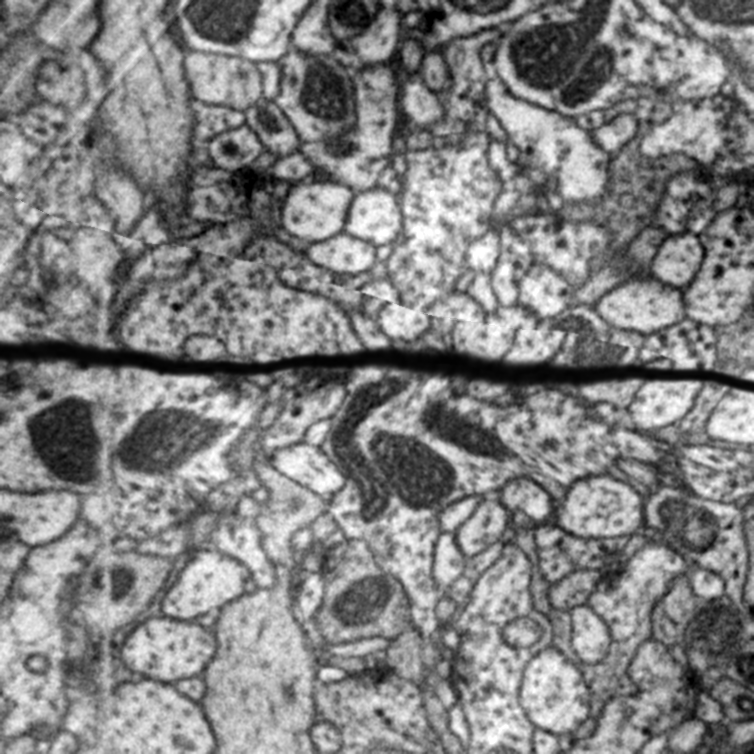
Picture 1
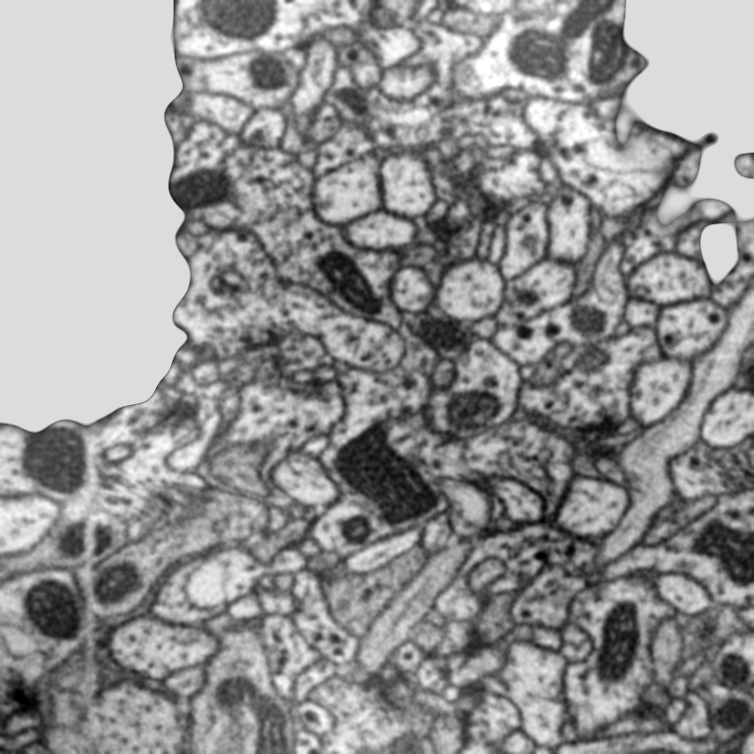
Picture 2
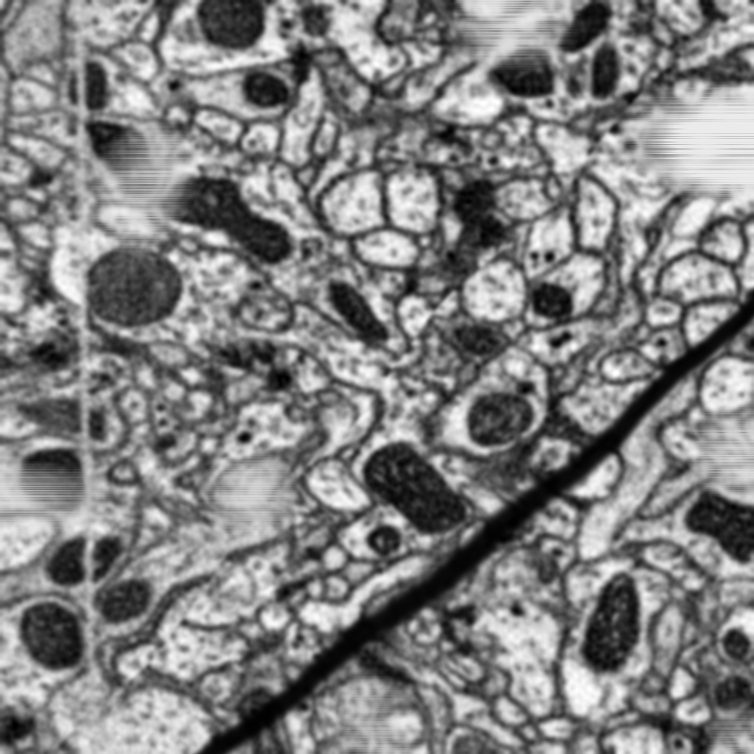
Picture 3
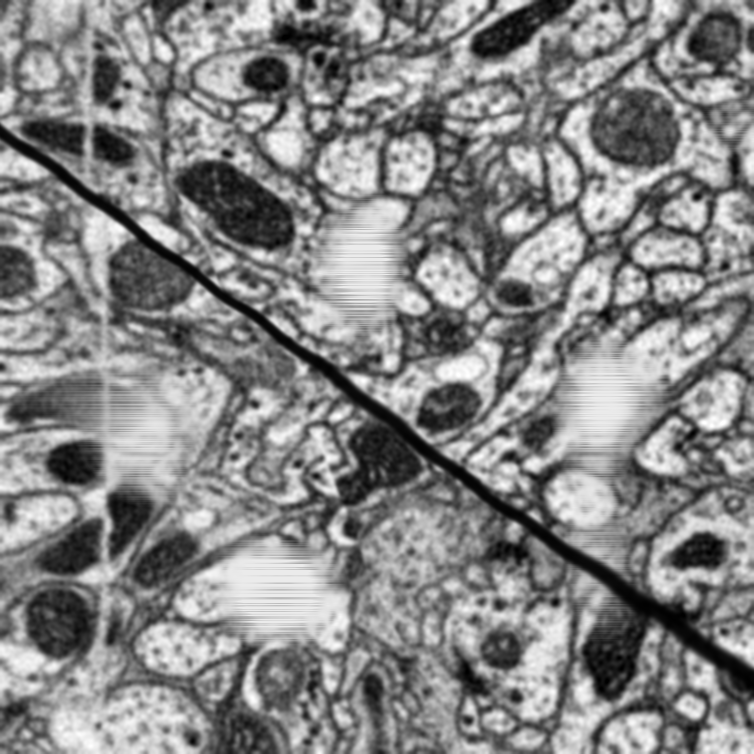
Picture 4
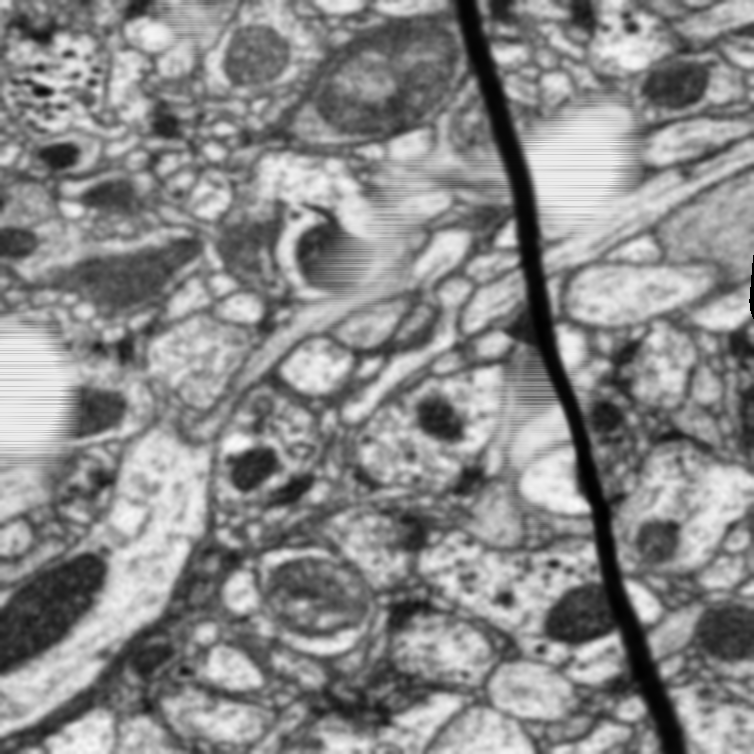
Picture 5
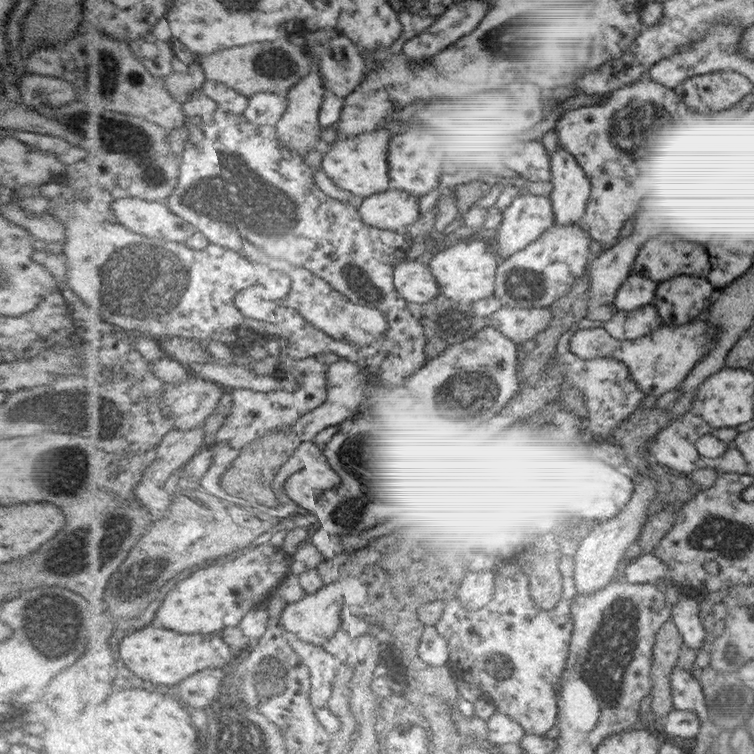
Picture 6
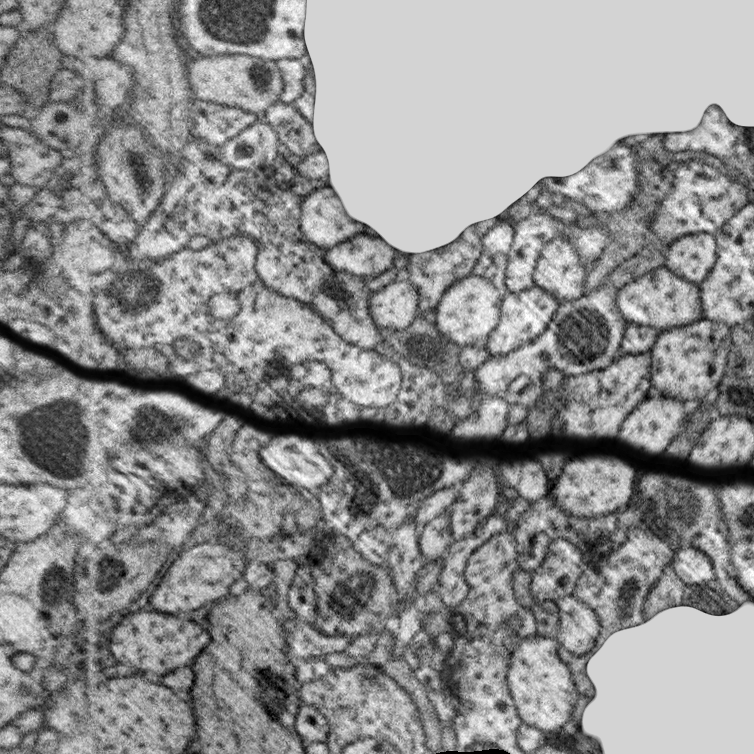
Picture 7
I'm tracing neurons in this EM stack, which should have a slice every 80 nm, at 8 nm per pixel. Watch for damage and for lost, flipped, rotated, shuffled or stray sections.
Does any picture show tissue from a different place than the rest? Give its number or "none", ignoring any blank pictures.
5

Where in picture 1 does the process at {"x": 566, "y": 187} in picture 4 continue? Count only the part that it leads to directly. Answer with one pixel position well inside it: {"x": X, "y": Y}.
{"x": 541, "y": 289}

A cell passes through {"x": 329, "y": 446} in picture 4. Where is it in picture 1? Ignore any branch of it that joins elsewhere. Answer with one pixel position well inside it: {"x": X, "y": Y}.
{"x": 311, "y": 465}

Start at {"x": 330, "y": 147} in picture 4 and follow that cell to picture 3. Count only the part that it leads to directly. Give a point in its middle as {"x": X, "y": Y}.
{"x": 356, "y": 206}

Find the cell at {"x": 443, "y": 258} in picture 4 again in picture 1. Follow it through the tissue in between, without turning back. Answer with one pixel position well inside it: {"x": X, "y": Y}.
{"x": 485, "y": 336}

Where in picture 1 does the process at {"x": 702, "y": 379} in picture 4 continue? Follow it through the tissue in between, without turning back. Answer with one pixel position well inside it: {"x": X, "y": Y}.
{"x": 744, "y": 416}

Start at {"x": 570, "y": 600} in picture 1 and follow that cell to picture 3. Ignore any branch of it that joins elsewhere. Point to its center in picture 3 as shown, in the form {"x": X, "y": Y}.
{"x": 513, "y": 630}

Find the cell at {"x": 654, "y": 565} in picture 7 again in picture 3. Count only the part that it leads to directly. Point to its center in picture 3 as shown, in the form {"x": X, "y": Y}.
{"x": 610, "y": 650}

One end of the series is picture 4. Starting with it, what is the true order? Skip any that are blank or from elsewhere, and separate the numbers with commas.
4, 6, 3, 2, 7, 1

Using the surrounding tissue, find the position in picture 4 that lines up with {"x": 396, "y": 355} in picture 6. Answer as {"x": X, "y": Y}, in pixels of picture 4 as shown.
{"x": 381, "y": 367}

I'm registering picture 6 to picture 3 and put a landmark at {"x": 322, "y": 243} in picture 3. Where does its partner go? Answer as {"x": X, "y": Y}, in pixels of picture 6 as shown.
{"x": 321, "y": 211}

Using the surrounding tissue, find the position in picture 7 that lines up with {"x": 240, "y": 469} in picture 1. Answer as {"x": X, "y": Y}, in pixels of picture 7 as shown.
{"x": 227, "y": 463}

